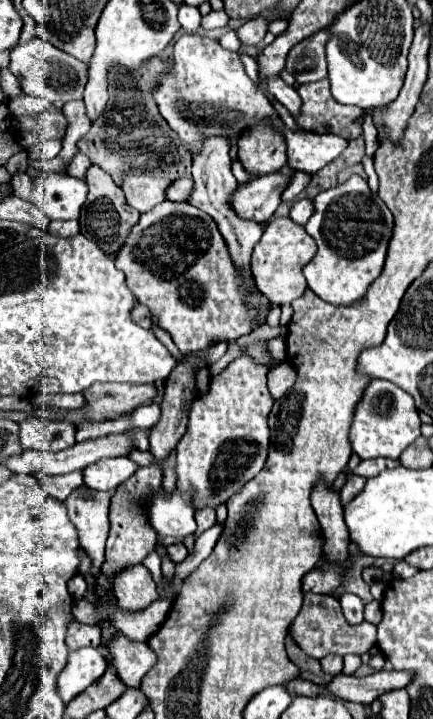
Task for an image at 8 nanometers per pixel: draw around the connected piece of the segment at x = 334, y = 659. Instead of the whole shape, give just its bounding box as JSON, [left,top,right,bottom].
[321,655,343,677]

